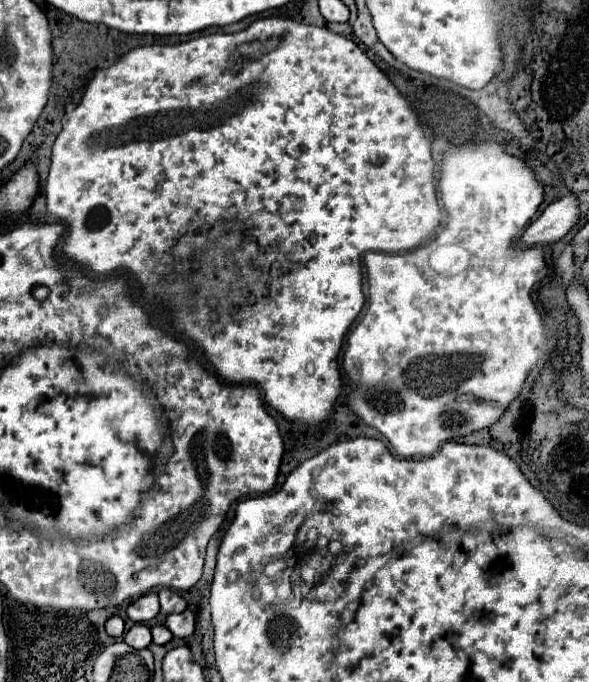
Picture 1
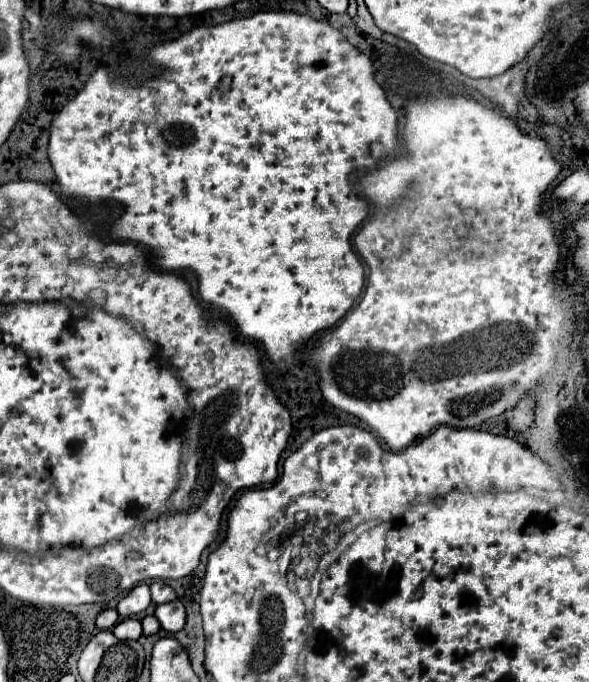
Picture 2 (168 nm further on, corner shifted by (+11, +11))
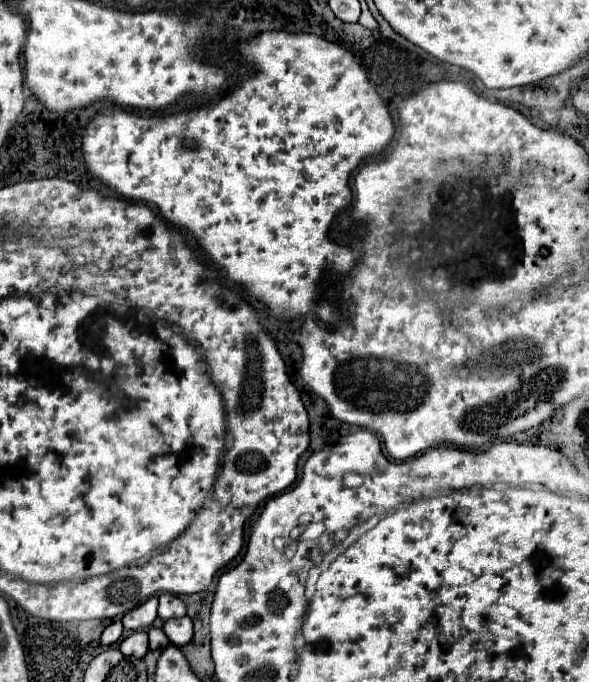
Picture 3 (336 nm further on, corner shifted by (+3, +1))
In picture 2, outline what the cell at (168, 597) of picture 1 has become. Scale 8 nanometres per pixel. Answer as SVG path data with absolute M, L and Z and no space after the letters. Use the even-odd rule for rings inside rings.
M152 582L150 590L152 590L152 602L154 604L164 604L164 602L176 600L176 592L164 582Z

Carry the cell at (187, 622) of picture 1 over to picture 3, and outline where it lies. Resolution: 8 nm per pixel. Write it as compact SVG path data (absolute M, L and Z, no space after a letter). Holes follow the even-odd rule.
M188 616L172 618L164 622L164 634L170 638L174 646L184 646L192 640L192 620Z

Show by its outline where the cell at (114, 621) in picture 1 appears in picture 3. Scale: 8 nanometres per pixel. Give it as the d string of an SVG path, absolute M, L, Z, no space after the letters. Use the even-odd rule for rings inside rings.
M112 622L110 626L104 628L100 642L102 642L102 646L106 646L106 648L108 648L108 646L114 646L114 644L118 644L118 640L122 638L122 634L124 634L122 622Z

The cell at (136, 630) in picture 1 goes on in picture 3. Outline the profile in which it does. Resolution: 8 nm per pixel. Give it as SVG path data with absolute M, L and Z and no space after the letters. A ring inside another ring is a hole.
M132 632L120 642L120 652L126 658L144 658L148 652L148 634L146 632Z

